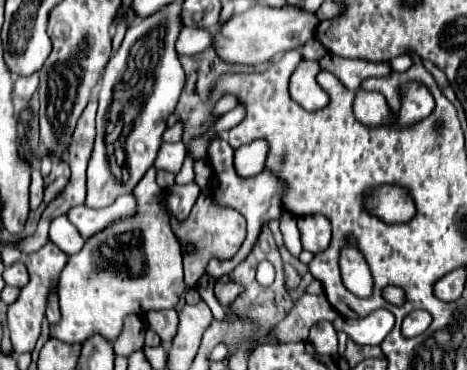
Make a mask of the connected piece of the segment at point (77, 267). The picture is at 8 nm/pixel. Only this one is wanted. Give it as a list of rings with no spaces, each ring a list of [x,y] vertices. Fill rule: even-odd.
[[[154,168],[148,170],[132,194],[136,198],[136,212],[96,232],[78,254],[68,258],[58,282],[62,320],[50,330],[50,336],[62,342],[84,342],[90,334],[98,332],[114,342],[122,332],[126,314],[136,312],[144,316],[148,310],[174,308],[178,304],[186,288],[180,242],[170,228]],[[128,264],[140,264],[140,272],[132,274]]]

